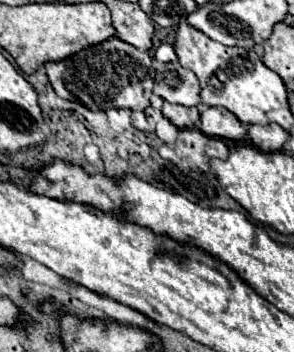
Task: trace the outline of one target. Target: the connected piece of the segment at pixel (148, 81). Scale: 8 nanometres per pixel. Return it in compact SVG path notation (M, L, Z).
M112 36L100 44L88 46L60 62L46 62L46 74L60 98L84 104L90 110L130 108L146 110L154 86L152 56Z

